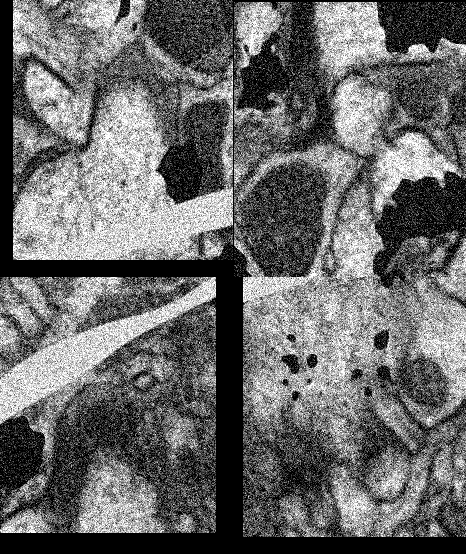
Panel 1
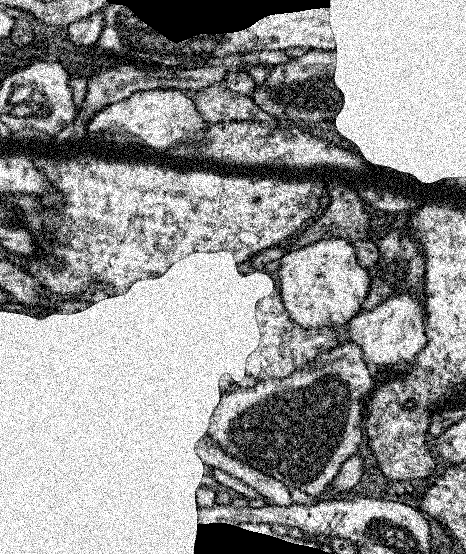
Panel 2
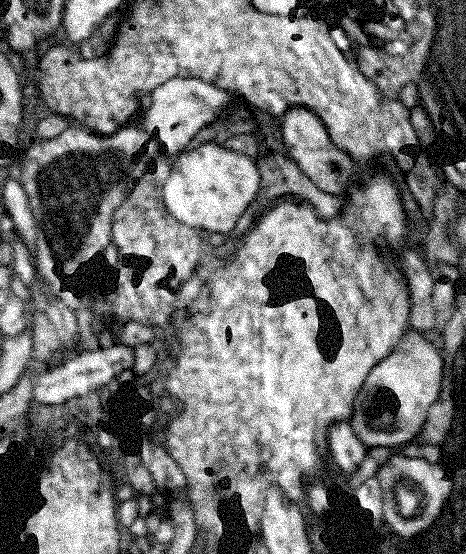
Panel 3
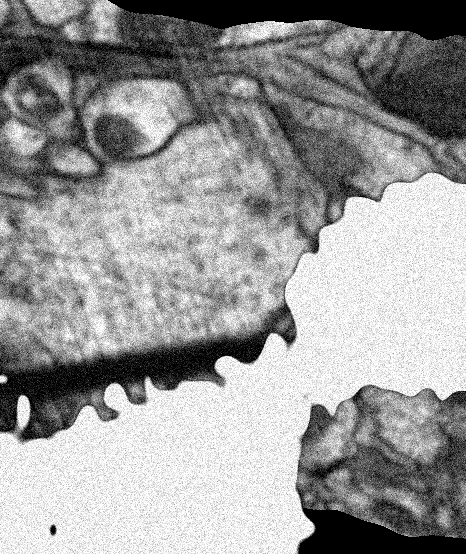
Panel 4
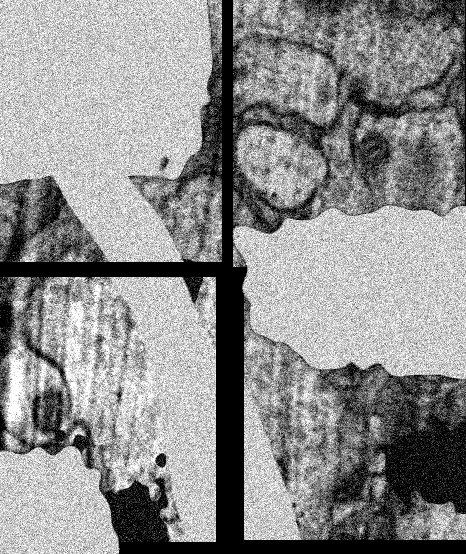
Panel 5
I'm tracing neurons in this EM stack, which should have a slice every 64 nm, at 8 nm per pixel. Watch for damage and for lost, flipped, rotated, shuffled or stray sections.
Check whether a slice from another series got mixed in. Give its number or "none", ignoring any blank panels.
none

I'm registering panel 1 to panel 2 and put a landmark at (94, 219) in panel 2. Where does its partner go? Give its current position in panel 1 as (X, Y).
(305, 425)

